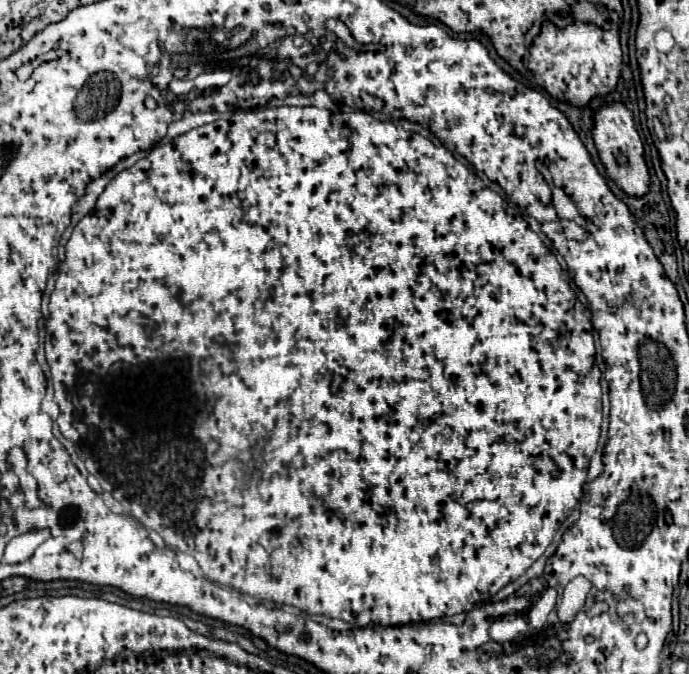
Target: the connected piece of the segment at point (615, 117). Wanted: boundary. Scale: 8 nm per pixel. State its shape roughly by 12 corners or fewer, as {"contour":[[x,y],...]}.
{"contour":[[631,112],[595,114],[593,140],[609,178],[643,198],[649,170]]}

